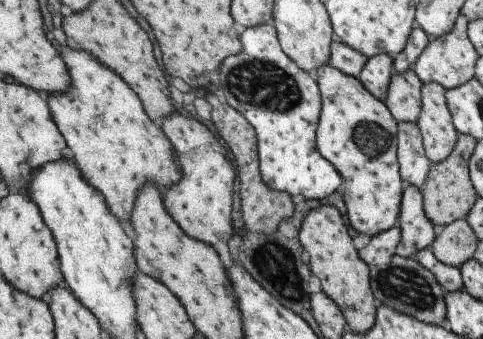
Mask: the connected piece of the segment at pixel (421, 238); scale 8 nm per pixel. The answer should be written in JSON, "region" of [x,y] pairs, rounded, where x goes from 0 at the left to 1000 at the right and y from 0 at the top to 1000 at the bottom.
{"region":[[[841,543],[828,599],[826,646],[830,705],[822,743],[834,758],[861,761],[859,749],[890,729],[907,676],[882,637],[874,563],[861,546]]]}

